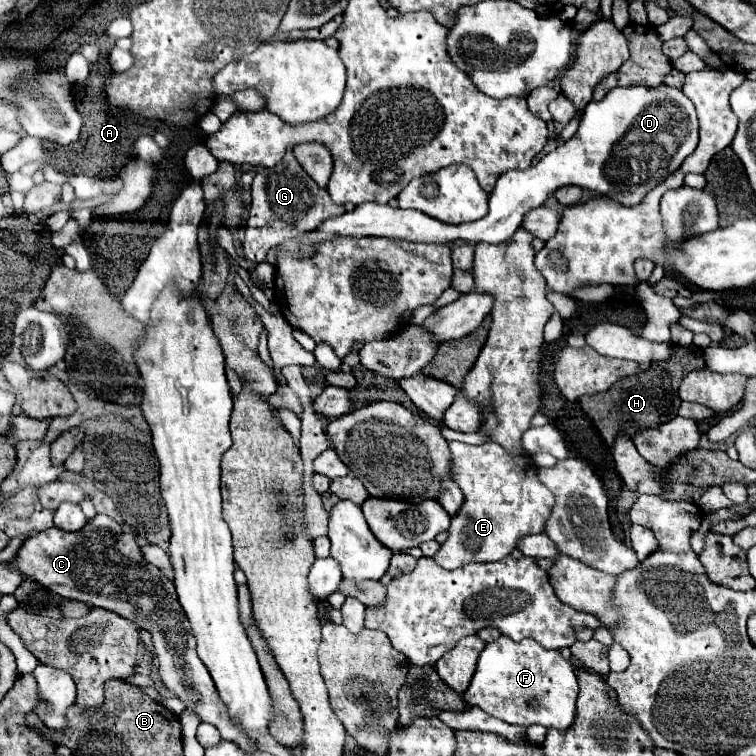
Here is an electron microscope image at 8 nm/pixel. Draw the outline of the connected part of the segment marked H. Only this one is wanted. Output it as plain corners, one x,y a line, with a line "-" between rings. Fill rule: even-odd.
680,347
668,361
656,361
650,365
648,371
624,377
626,381
616,381
606,393
602,395
592,395
592,397
582,397
580,407
582,411
594,421
598,431
602,433
604,441
612,447
612,443
620,437
626,435
628,439
634,439
636,433
644,429
652,429
656,425
662,425
670,421
672,417
678,415
680,407
680,397
678,397
678,387
686,373
702,369
704,367
704,357
700,355
698,347

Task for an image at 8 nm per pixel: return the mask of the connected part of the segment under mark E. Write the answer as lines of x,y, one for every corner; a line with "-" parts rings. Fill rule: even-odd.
448,441
452,453
454,481
464,491
464,509
452,519
450,537
434,555
444,569
458,569
468,561
500,561
526,535
546,531
546,521
554,507
552,491
540,483
538,469
530,455
512,455
498,443
466,445

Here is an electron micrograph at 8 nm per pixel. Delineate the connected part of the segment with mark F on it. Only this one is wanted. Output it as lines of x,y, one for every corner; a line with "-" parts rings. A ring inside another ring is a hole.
502,635
480,653
476,673
462,697
470,707
480,707
488,715
512,725
542,725
546,729
568,731
576,721
578,677
572,663
560,651
546,649
532,639
516,643

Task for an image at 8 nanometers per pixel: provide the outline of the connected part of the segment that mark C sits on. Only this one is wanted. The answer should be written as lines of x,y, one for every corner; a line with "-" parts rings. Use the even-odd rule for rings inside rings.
96,515
76,533
50,527
22,543
14,565
18,565
26,577
40,581
64,599
76,599
90,607
114,611
136,623
140,629
146,629
152,635
158,673
166,689
176,695
188,711
196,713
200,721
212,723
220,731
222,739
238,743
244,751
256,749
256,745
252,745
248,737
232,725
224,705
220,705
212,677
196,655
196,637
178,601
174,583
158,567
148,563
144,565
136,533
124,531
122,525
108,515

